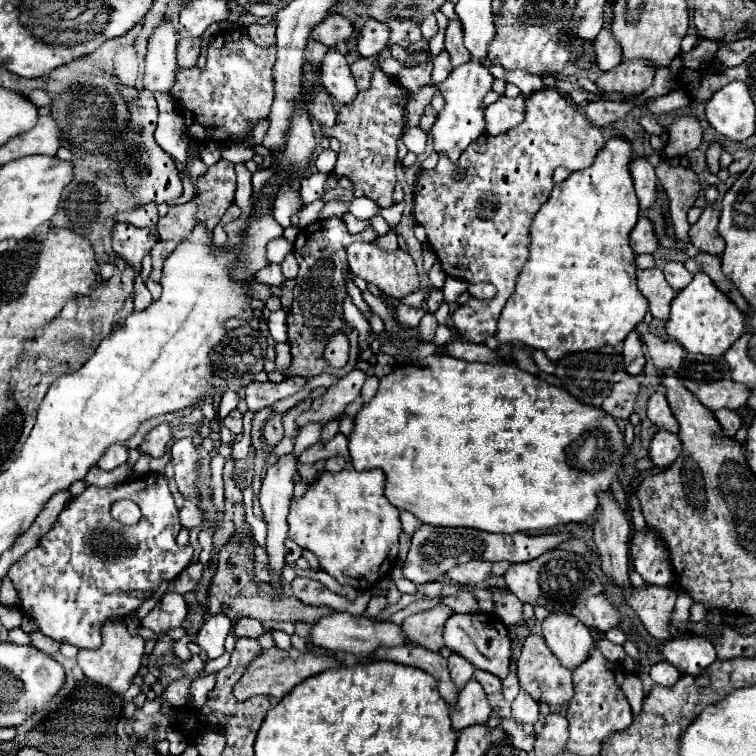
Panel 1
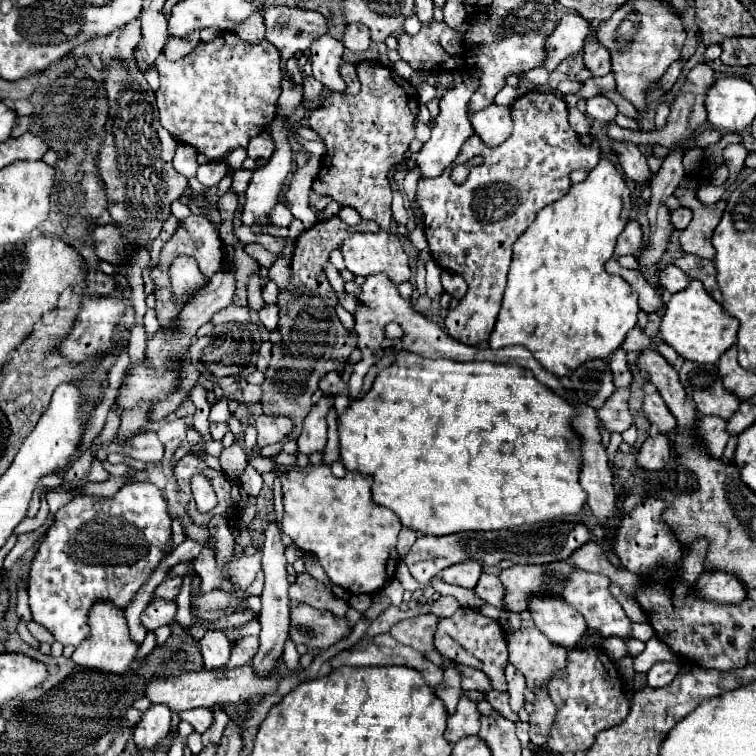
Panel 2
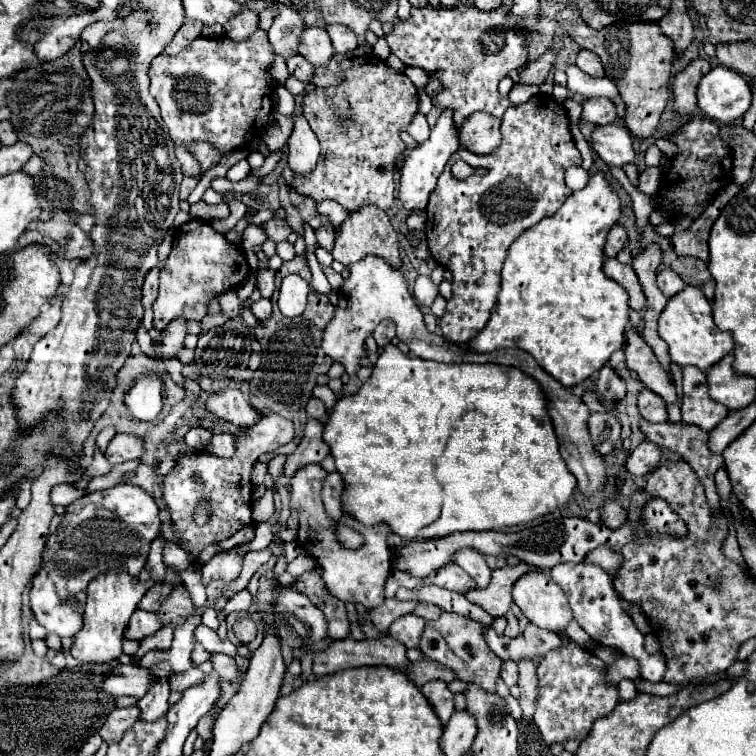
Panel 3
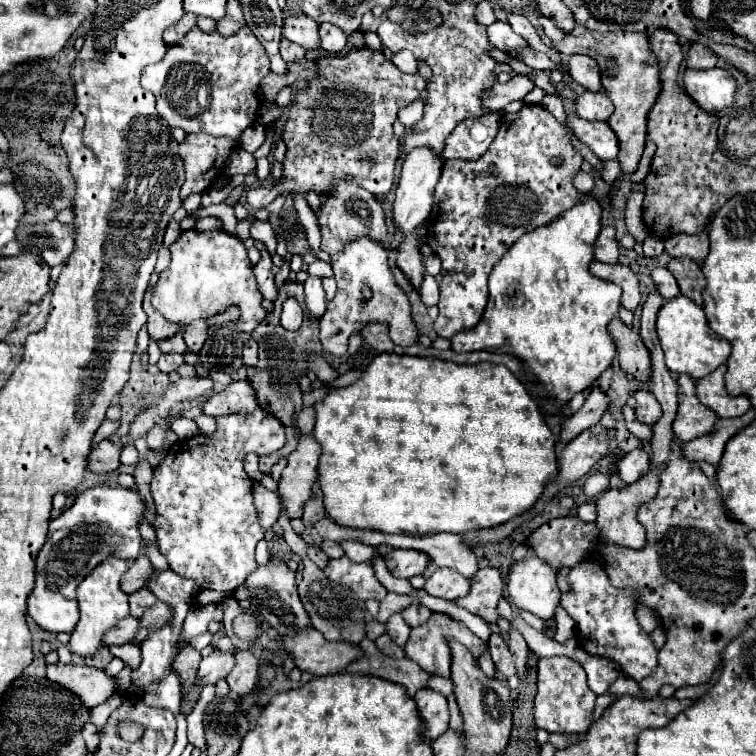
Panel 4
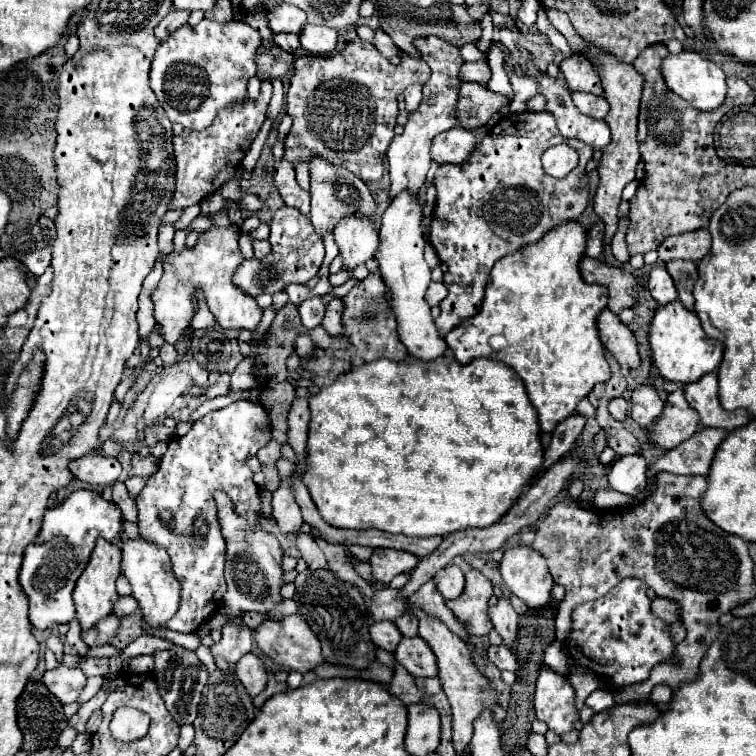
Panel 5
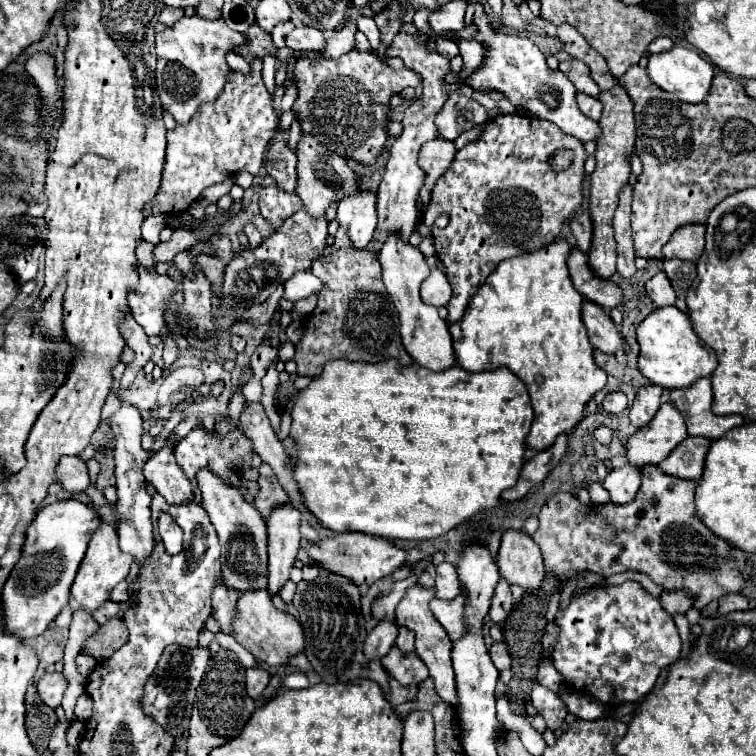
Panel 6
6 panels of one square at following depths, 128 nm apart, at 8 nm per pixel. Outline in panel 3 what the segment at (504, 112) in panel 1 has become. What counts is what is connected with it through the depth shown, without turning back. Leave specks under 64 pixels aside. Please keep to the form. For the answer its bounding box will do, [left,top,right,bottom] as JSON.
[460,112,500,154]

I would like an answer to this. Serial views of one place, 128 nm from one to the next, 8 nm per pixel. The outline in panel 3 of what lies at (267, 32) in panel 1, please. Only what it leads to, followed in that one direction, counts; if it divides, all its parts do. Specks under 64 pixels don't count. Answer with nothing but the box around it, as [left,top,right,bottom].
[224,8,258,40]

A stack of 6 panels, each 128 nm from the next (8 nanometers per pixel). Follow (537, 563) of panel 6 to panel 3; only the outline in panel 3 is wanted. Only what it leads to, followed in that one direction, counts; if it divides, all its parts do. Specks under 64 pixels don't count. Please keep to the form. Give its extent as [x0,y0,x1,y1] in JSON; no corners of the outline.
[512,570,572,632]

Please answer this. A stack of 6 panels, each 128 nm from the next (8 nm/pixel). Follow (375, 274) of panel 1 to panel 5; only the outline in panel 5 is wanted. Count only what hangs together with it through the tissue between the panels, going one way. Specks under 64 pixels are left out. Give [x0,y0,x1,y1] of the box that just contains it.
[310,158,376,234]

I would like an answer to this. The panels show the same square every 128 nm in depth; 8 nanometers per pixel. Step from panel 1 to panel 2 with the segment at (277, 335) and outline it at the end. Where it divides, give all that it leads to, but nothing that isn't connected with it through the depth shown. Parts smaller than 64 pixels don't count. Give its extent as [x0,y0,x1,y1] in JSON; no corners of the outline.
[258,304,278,330]

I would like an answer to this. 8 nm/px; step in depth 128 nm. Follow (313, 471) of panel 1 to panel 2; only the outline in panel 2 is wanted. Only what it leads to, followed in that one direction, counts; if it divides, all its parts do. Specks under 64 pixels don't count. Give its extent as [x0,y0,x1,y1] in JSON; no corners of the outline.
[249,408,339,474]

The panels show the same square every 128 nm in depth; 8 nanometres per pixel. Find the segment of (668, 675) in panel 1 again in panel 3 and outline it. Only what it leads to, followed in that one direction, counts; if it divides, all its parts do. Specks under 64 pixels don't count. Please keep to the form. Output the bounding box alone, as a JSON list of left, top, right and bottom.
[550,564,666,682]

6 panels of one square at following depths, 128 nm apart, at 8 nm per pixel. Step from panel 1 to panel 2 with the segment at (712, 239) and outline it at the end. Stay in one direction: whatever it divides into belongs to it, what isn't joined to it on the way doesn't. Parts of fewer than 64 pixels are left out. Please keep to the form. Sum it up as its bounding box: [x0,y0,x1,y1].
[674,188,726,260]

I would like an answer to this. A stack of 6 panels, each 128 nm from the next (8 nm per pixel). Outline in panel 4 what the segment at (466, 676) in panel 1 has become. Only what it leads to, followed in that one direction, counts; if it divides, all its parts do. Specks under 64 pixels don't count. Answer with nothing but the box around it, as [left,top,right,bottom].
[414,688,448,740]

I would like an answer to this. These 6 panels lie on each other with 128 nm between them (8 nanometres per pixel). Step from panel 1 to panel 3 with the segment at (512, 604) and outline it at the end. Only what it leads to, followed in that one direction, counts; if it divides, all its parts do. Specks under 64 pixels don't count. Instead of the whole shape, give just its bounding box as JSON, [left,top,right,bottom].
[450,548,490,588]

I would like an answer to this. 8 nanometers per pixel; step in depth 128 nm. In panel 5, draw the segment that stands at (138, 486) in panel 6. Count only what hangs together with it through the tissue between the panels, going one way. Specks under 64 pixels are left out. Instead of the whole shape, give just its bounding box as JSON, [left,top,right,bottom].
[122,536,180,628]

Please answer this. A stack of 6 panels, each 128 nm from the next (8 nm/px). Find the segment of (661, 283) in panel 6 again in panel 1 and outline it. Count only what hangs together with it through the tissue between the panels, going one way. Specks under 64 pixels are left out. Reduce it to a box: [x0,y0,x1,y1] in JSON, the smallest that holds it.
[662,262,692,292]

